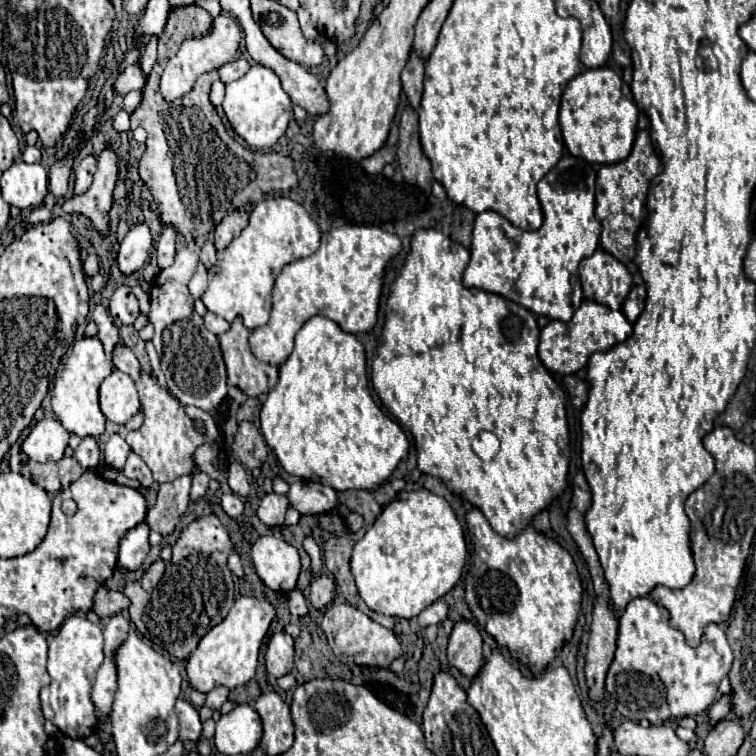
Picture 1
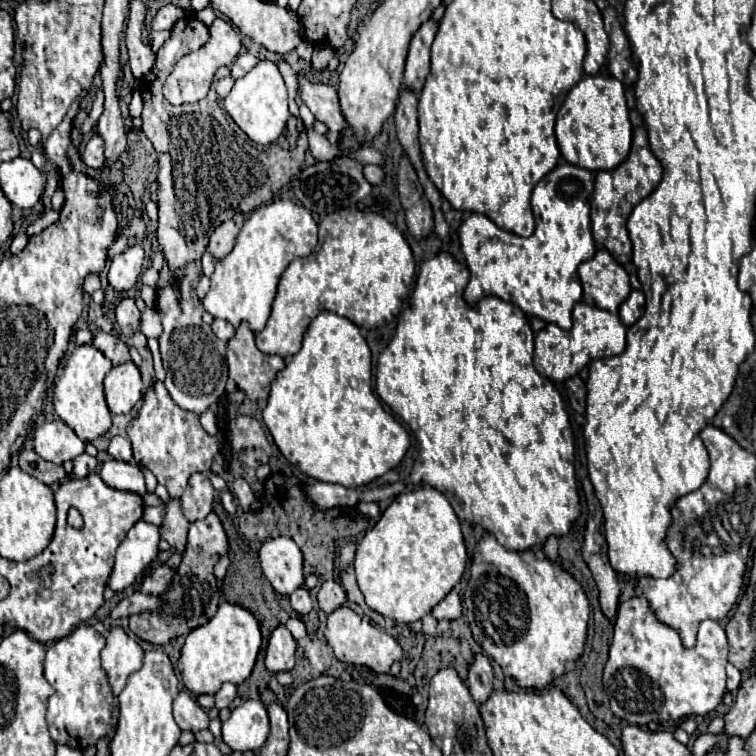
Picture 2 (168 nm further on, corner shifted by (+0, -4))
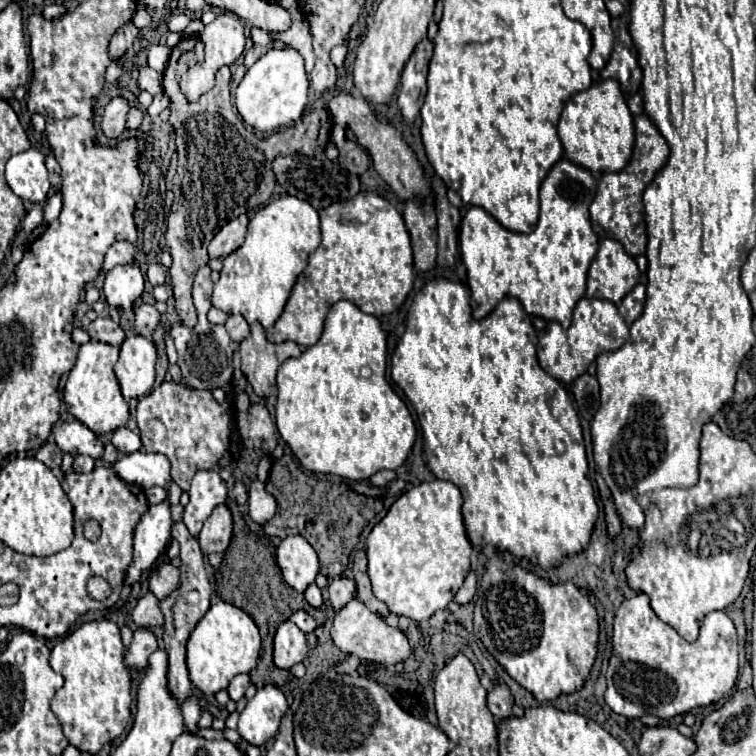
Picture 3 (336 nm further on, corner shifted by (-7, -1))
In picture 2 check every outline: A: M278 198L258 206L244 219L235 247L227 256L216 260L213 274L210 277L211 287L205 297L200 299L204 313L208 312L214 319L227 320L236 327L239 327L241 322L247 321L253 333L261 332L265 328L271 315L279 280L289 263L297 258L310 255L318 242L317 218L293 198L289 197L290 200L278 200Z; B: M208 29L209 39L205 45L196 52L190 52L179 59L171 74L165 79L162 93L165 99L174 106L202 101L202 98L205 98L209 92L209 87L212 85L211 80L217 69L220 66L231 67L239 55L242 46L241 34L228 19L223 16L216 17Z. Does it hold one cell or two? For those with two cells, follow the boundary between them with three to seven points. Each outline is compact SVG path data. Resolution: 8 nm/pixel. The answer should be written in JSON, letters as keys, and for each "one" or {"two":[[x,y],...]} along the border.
{"A":"one","B":"one"}

